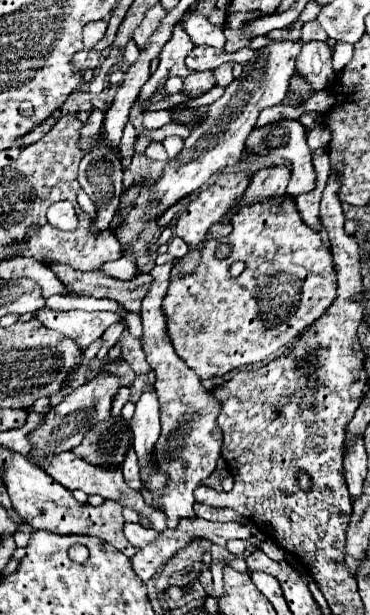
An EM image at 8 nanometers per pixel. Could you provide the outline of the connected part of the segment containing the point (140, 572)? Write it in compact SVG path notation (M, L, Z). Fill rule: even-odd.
M199 517L179 519L179 525L175 529L165 529L165 531L147 529L141 523L125 523L123 533L125 533L127 541L135 547L135 555L131 557L131 567L143 583L149 583L151 577L157 573L157 569L171 561L171 557L177 553L177 549L185 547L189 541L193 541L197 537L205 537L217 545L225 545L229 539L249 539L251 537L251 533L239 523L215 523L215 521L205 521Z

